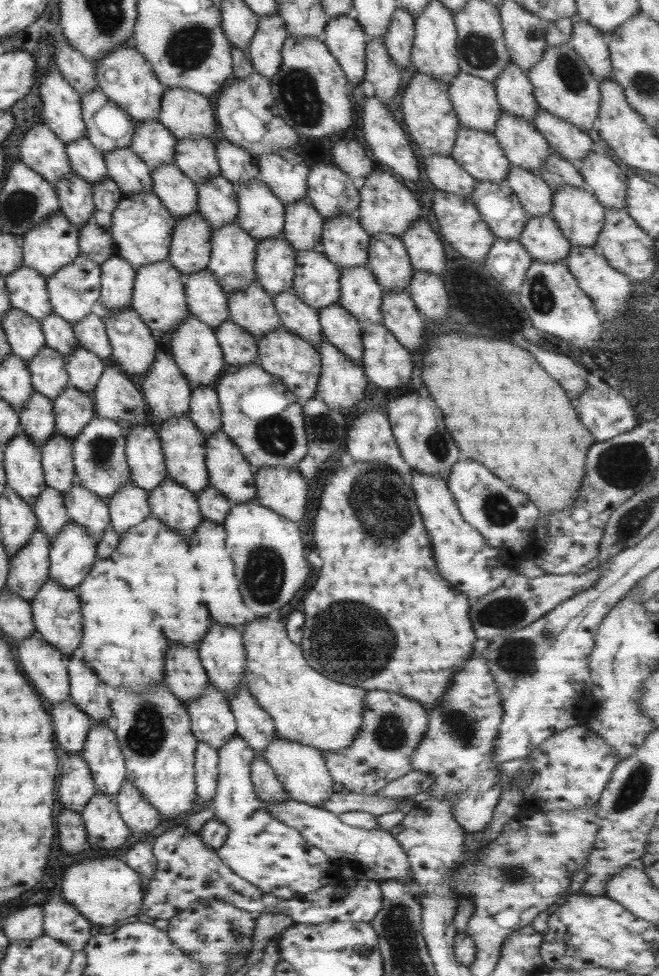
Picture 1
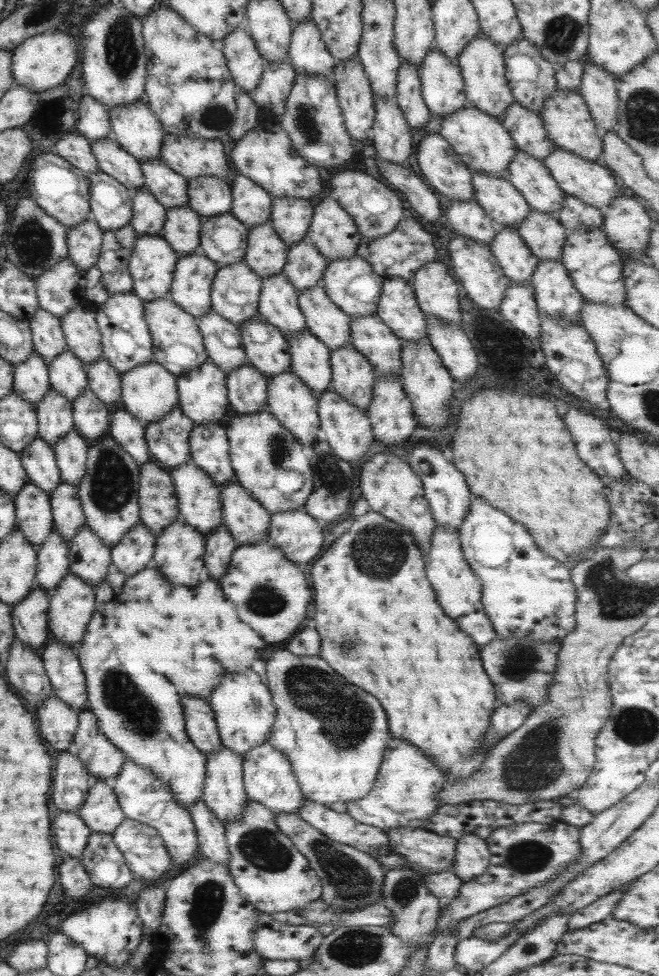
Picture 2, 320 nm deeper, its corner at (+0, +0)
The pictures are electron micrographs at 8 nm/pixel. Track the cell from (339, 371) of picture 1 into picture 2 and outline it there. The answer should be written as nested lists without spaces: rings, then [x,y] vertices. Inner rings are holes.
[[[326,388],[325,392],[319,394],[317,401],[318,428],[324,441],[329,444],[331,453],[345,462],[359,462],[367,448],[371,446],[374,438],[372,430],[364,410],[346,402],[332,388]]]

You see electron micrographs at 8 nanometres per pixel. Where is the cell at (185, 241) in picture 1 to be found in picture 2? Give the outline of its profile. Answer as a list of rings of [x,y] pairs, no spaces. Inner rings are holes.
[[[198,250],[178,257],[168,292],[173,305],[195,319],[209,313],[210,286],[217,269]]]

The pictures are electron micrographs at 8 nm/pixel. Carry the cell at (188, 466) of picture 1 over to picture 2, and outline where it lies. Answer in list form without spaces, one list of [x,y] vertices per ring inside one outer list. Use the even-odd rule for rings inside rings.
[[[190,460],[168,470],[176,494],[178,516],[205,536],[222,524],[219,488]]]

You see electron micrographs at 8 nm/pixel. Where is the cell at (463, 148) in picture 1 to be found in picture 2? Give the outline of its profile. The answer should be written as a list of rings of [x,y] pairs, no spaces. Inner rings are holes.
[[[471,172],[470,182],[475,202],[495,226],[515,227],[527,217],[527,202],[506,178]]]

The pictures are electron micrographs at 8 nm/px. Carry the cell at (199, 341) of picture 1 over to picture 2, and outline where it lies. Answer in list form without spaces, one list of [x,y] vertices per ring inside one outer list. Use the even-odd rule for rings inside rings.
[[[208,359],[205,363],[191,368],[189,372],[177,376],[176,391],[181,412],[191,420],[194,426],[207,422],[226,424],[231,413],[226,399],[226,376]]]

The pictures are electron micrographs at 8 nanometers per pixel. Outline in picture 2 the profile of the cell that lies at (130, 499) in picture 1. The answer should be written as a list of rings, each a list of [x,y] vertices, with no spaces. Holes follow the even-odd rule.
[[[140,522],[128,534],[110,547],[110,563],[125,576],[131,576],[151,564],[155,548],[155,535]]]

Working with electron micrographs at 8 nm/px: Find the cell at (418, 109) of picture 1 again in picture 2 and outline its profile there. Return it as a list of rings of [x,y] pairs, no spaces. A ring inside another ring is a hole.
[[[427,133],[417,145],[415,158],[425,182],[448,201],[473,201],[471,172],[439,133]]]

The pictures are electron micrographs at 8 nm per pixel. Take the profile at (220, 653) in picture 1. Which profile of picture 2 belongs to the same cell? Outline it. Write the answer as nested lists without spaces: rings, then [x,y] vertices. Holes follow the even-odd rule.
[[[250,669],[239,674],[223,672],[221,681],[215,685],[215,690],[207,701],[213,712],[220,744],[241,758],[244,758],[250,748],[259,746],[268,738],[275,719],[275,707],[272,705],[269,690],[255,672]]]

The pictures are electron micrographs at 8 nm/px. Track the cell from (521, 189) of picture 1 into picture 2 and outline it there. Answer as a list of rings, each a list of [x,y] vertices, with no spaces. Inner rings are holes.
[[[528,209],[527,217],[516,224],[515,229],[525,247],[528,247],[539,261],[560,260],[561,245],[567,231],[555,216]]]

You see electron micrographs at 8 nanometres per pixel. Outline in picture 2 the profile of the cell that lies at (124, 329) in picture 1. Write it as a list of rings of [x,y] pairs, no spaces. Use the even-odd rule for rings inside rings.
[[[153,359],[145,364],[138,364],[135,368],[120,375],[119,403],[131,416],[141,420],[144,425],[158,420],[178,404],[176,377],[160,364],[155,363]]]

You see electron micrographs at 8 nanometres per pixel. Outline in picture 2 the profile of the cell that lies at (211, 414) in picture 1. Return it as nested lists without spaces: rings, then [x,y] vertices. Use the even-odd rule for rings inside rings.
[[[223,422],[193,425],[188,436],[188,450],[190,461],[210,477],[215,487],[223,486],[234,477]],[[203,428],[207,428],[207,438],[201,437]]]

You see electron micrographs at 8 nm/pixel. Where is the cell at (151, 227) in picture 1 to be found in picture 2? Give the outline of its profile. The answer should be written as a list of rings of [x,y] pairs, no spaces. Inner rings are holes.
[[[162,234],[137,235],[127,268],[132,278],[132,293],[142,302],[151,302],[168,295],[178,256]]]

